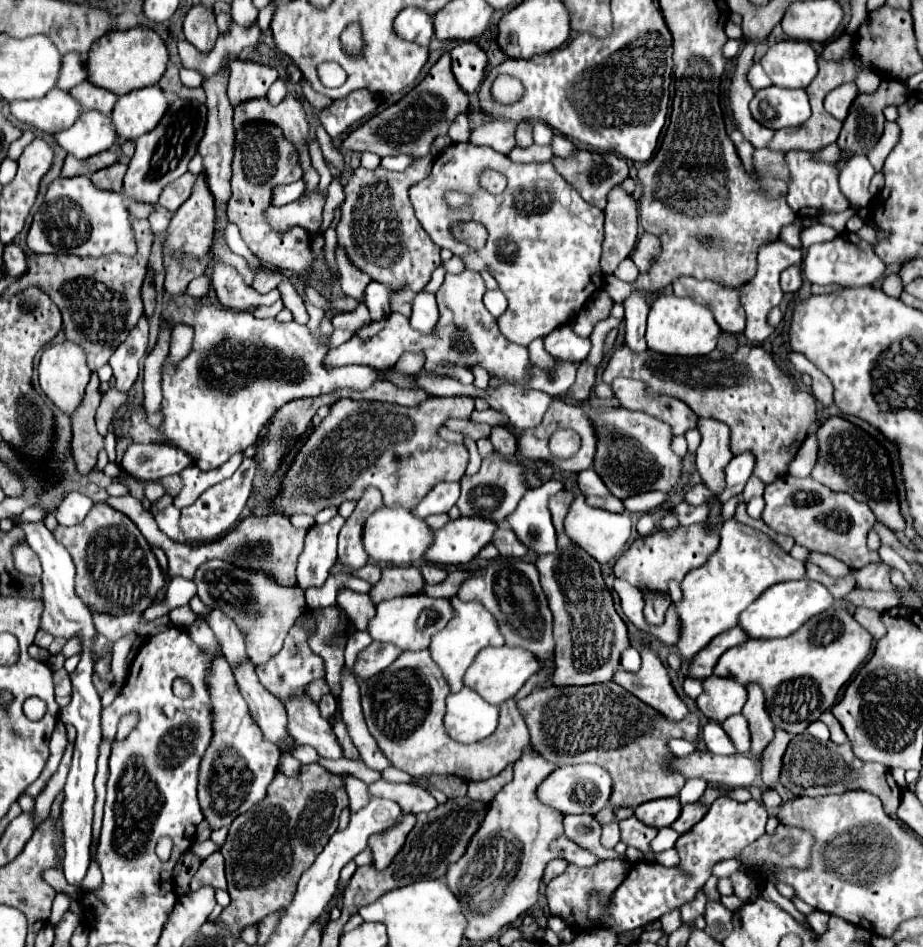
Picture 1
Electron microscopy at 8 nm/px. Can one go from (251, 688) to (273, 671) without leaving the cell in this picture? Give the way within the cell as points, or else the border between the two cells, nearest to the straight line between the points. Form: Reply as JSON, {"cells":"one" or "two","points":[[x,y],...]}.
{"cells":"two","points":[[256,666],[259,681],[267,688],[267,691],[270,691],[277,699],[284,703],[284,708],[287,712],[288,736]]}

